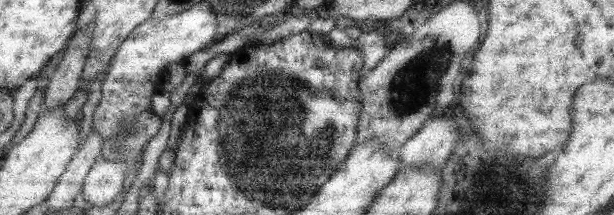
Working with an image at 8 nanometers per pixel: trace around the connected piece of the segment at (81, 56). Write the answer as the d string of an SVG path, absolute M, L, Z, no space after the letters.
M93 20L76 30L72 42L66 47L59 64L45 87L44 109L67 104L81 86L81 77L85 72L85 61L89 56L89 44L93 33Z

